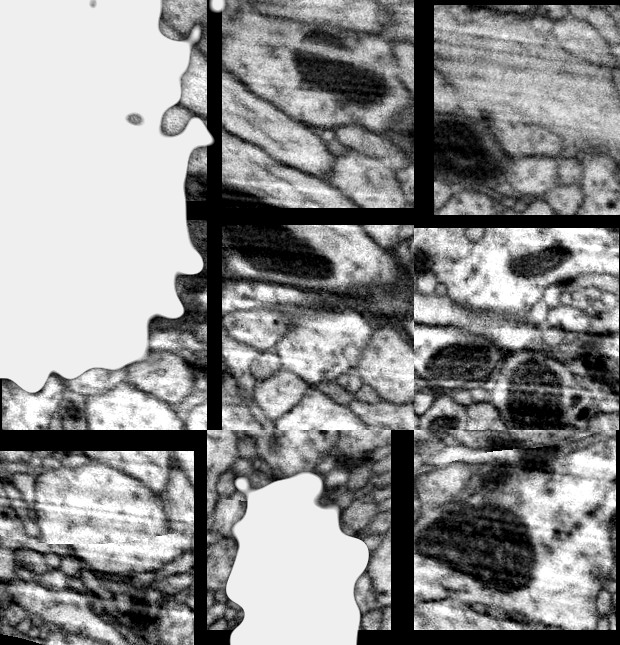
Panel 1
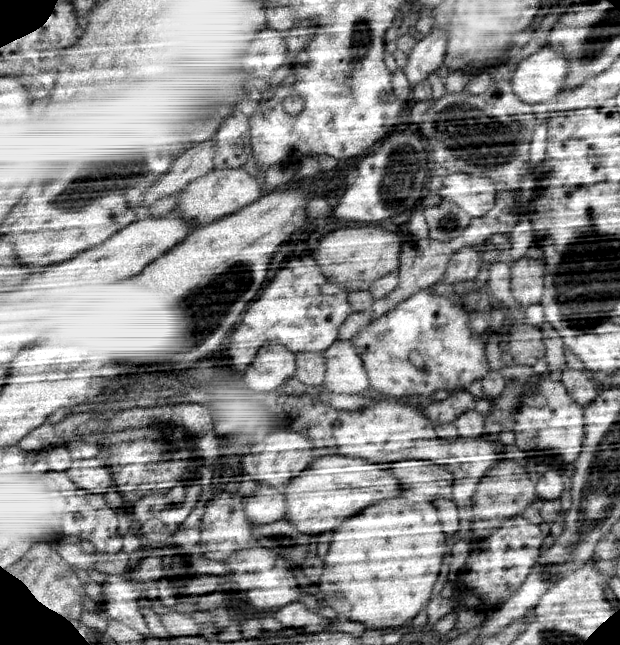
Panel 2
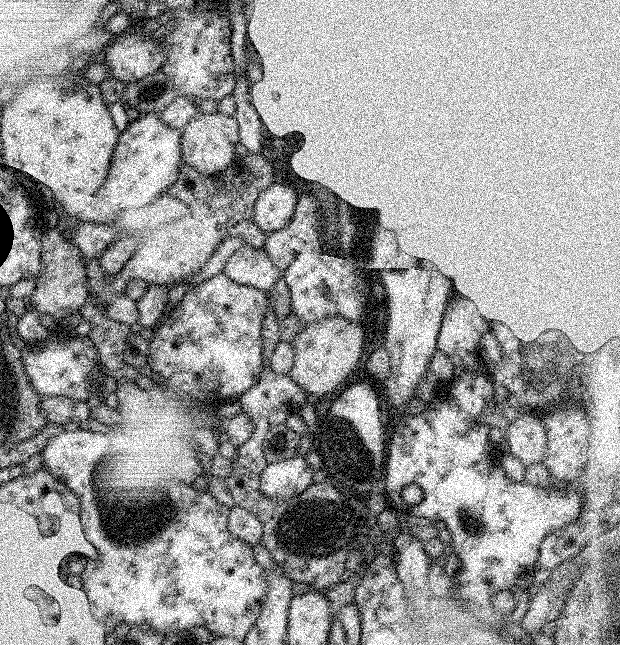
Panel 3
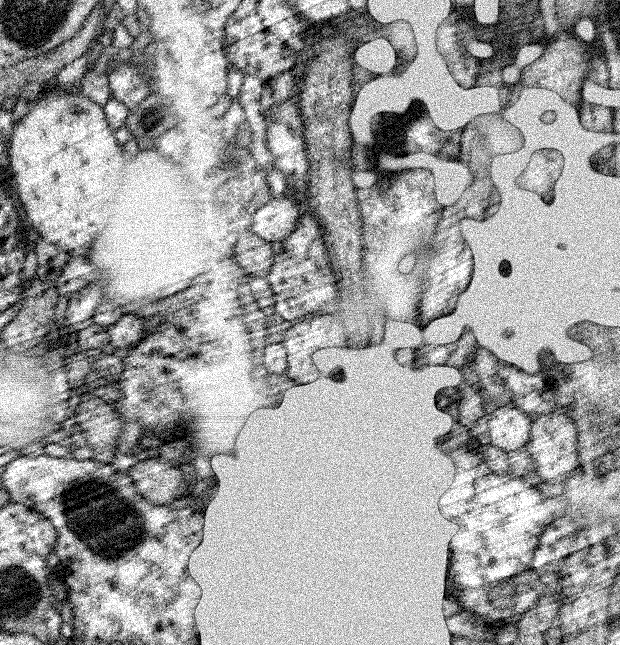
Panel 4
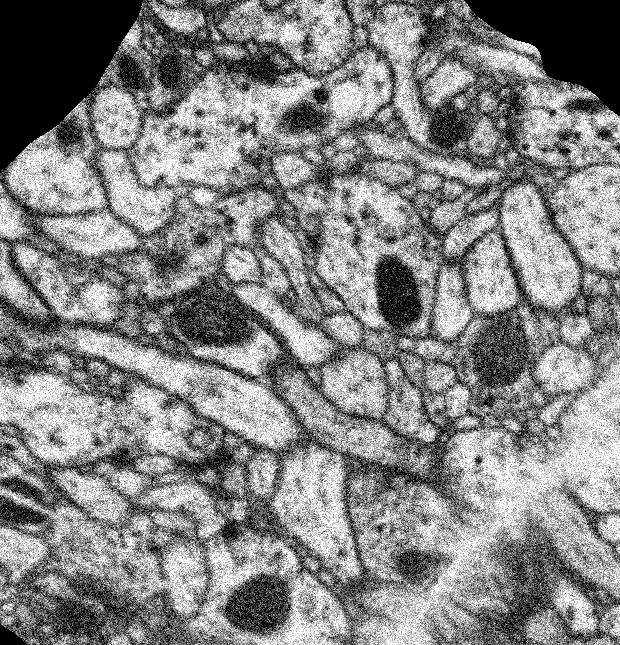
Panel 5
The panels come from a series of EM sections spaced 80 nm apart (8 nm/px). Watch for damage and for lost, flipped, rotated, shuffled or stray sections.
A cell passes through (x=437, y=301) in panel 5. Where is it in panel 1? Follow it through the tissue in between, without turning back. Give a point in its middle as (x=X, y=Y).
(x=278, y=394)

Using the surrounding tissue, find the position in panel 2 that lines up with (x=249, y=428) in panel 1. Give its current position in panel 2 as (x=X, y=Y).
(x=361, y=409)

